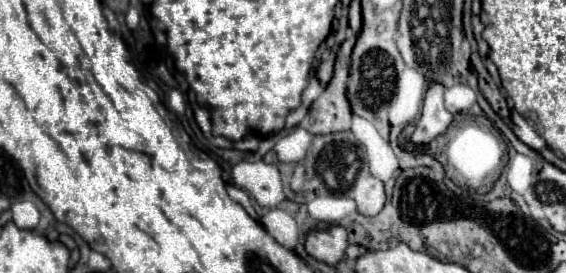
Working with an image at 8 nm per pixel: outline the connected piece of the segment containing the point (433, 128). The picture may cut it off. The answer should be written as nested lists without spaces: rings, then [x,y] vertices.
[[[432,85],[426,93],[422,117],[416,123],[416,129],[410,137],[410,141],[414,145],[426,145],[432,139],[436,139],[438,135],[442,135],[450,123],[452,123],[452,113],[448,113],[444,109],[444,87]]]

